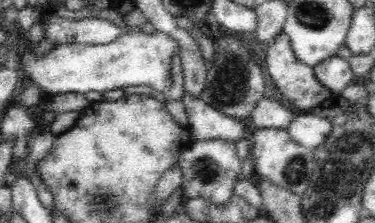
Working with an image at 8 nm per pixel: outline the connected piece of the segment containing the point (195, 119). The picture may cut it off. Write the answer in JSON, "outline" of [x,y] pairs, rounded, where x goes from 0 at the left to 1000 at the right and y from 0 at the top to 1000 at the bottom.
{"outline":[[[491,399],[483,462],[491,466],[501,534],[501,583],[509,623],[600,623],[603,632],[635,632],[651,605],[653,538],[624,534],[592,511],[571,480],[549,466],[533,435],[517,435]]]}

